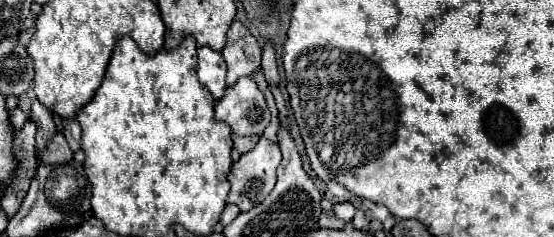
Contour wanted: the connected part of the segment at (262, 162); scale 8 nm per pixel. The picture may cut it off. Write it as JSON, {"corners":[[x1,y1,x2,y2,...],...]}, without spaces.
{"corners":[[261,137,255,149,243,153,241,159,231,167,231,191,227,195,227,203,237,205,241,211,249,211,261,203,275,187,275,171,279,163,279,145,267,137]]}

